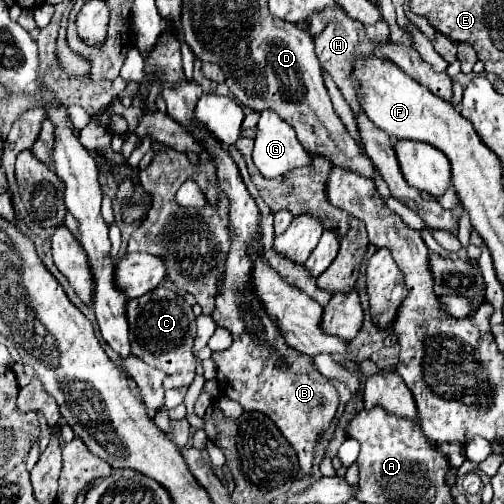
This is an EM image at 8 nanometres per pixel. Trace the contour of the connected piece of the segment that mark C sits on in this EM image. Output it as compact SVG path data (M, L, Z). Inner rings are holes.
M159 287L145 293L139 299L127 303L131 351L135 357L165 371L163 387L189 387L195 379L195 359L193 359L193 339L195 339L195 315L191 305L177 297L171 289Z

